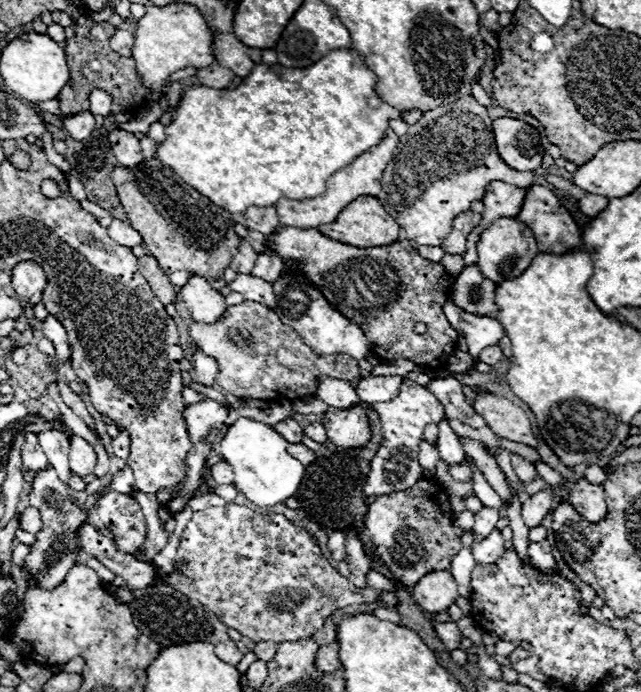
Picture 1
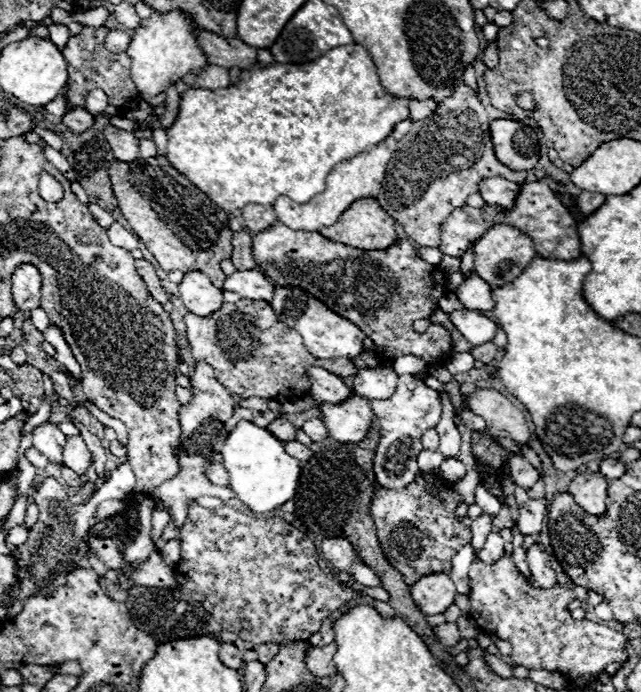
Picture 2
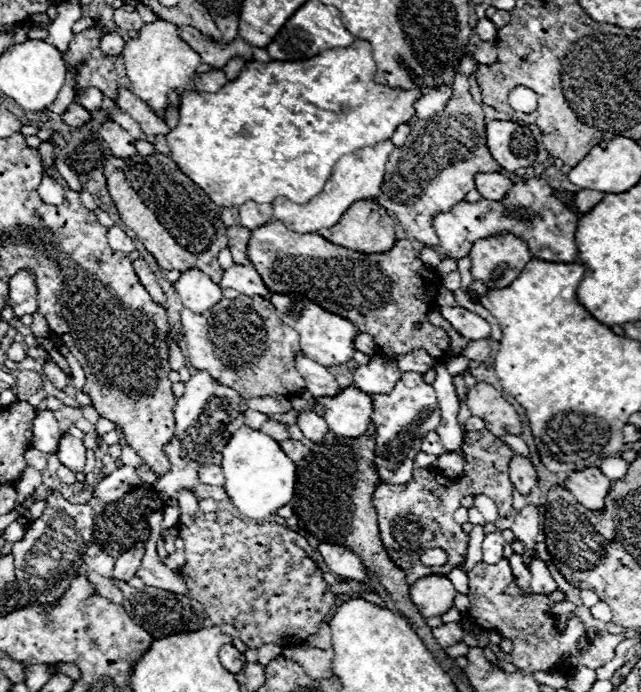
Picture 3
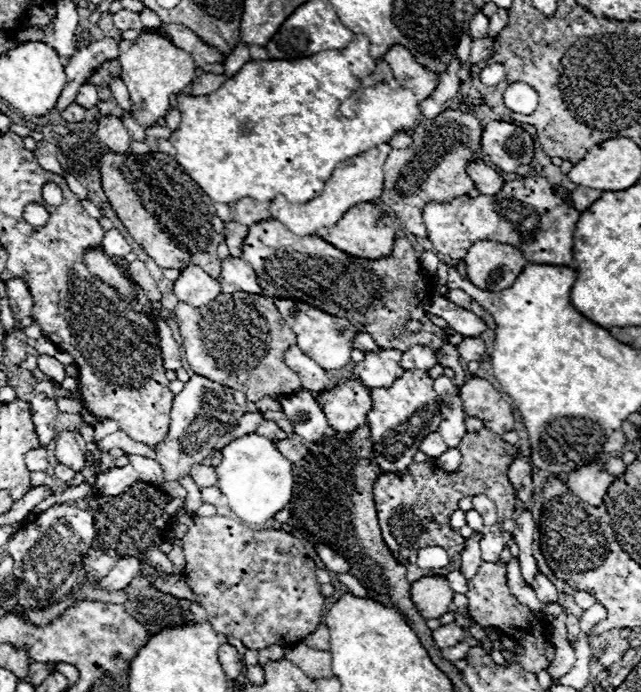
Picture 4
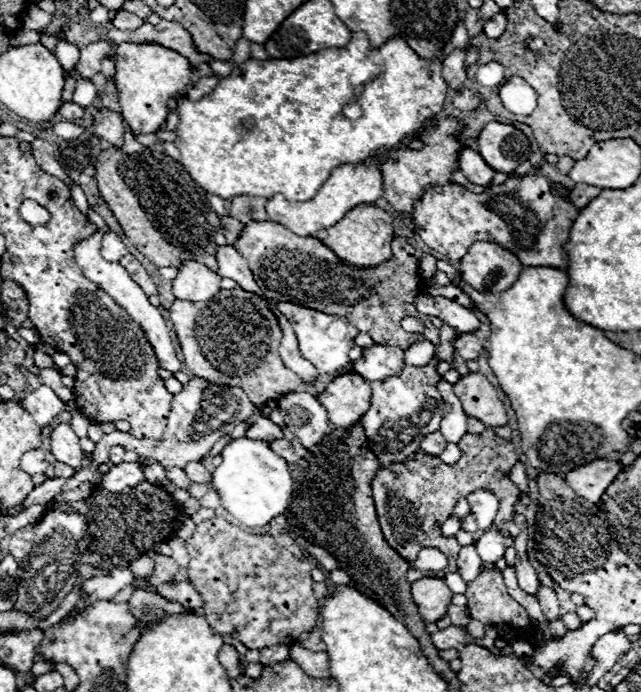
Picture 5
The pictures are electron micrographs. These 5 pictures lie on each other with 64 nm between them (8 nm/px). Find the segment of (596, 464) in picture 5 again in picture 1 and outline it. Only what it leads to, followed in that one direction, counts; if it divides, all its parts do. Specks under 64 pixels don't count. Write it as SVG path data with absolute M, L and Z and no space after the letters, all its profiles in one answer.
M584 478L572 486L568 500L574 506L574 510L588 522L600 522L608 512L604 502L604 488L592 486Z

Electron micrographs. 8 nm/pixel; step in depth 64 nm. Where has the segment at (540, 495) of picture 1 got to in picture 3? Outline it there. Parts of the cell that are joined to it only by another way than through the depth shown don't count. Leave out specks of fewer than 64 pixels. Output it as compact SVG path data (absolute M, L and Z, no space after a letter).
M528 504L528 506L524 506L514 516L514 526L512 526L512 532L514 532L516 540L520 540L524 544L522 558L524 558L526 566L530 564L530 558L534 554L534 544L536 544L534 540L536 540L538 530L540 530L540 512L538 512L538 506L536 504Z

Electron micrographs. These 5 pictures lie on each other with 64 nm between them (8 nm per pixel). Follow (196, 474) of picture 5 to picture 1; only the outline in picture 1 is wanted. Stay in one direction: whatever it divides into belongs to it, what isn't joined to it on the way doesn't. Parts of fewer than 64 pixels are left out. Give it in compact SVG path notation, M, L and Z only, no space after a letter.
M220 460L218 464L214 464L210 468L210 476L216 484L234 484L234 468L226 460Z

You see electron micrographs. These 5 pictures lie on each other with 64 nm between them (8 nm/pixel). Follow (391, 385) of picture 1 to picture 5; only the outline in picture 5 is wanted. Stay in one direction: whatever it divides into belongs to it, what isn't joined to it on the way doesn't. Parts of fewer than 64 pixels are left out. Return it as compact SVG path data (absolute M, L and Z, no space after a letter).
M384 344L364 348L362 358L354 362L354 370L368 382L396 376L402 372L402 368L404 368L404 350Z

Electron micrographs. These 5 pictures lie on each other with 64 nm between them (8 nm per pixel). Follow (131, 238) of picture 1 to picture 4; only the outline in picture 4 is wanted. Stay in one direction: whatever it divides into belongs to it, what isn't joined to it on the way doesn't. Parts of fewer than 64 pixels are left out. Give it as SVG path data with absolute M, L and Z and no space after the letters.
M112 228L104 234L102 244L104 244L104 252L110 256L126 256L128 252L132 252L130 244L126 242L126 238L116 228Z

